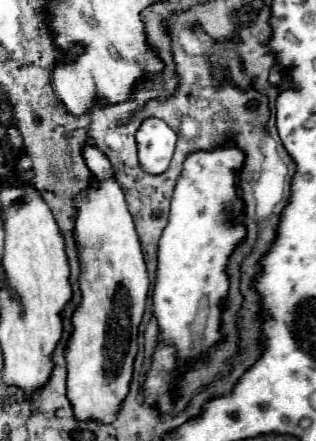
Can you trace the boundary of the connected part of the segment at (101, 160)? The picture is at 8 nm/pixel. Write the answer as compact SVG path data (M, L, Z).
M92 143L84 149L84 159L88 169L92 171L94 179L86 193L76 197L76 243L80 253L80 289L82 289L82 303L78 305L72 323L74 333L66 347L66 361L68 361L68 397L74 409L76 421L98 421L102 425L114 423L118 417L118 409L126 399L132 383L134 373L134 359L138 355L138 327L144 317L146 299L150 291L148 269L144 263L144 255L140 249L138 233L134 229L134 221L126 209L124 193L120 185L114 181L114 173L110 161L96 149Z

